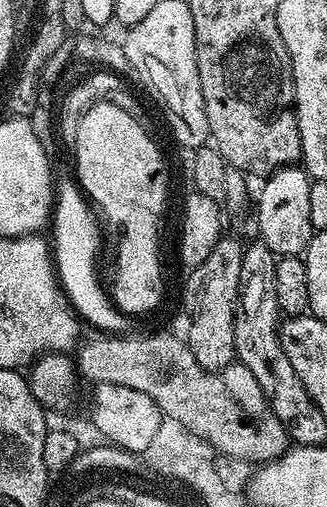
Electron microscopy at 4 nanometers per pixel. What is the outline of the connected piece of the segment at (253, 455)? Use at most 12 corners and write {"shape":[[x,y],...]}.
{"shape":[[101,335],[75,355],[218,454],[289,448],[253,371],[206,370],[184,338]]}

